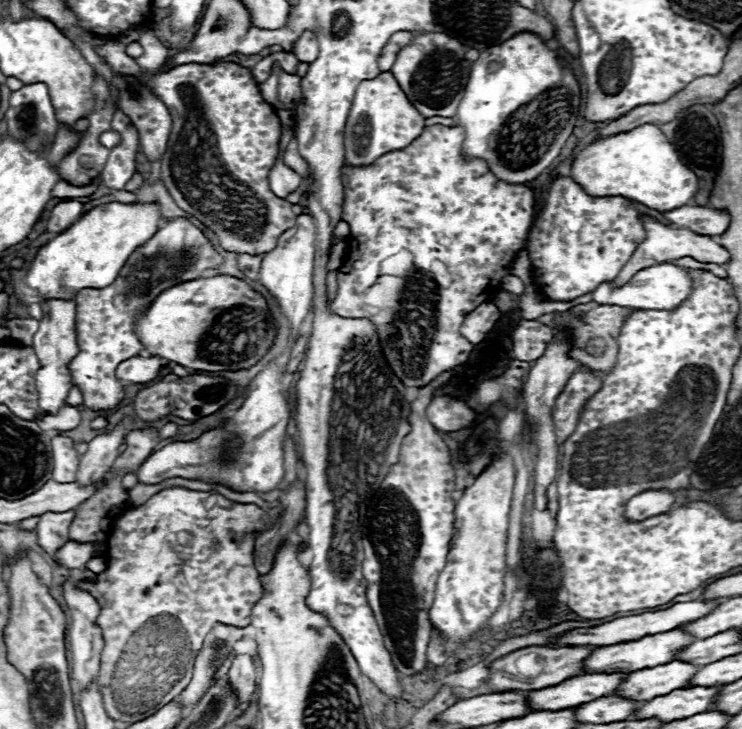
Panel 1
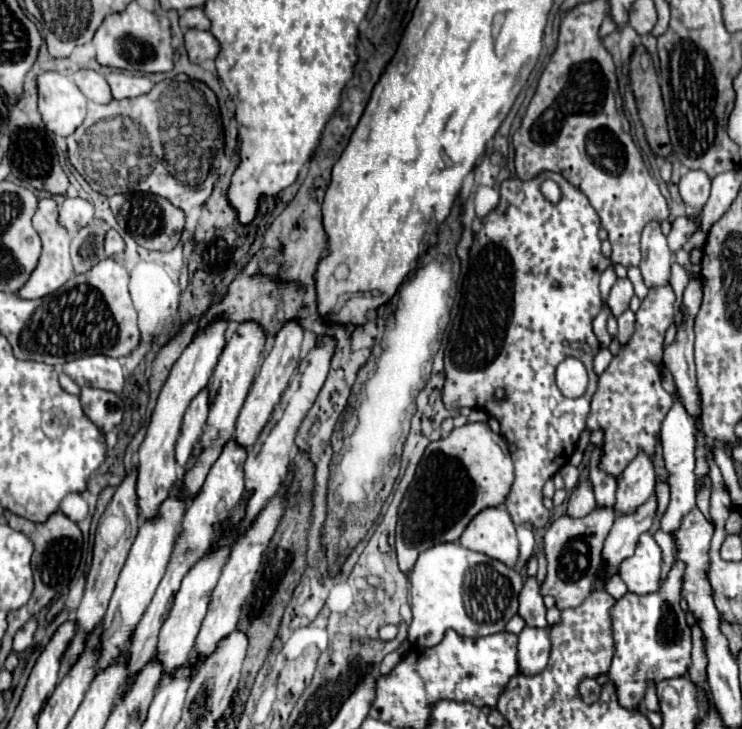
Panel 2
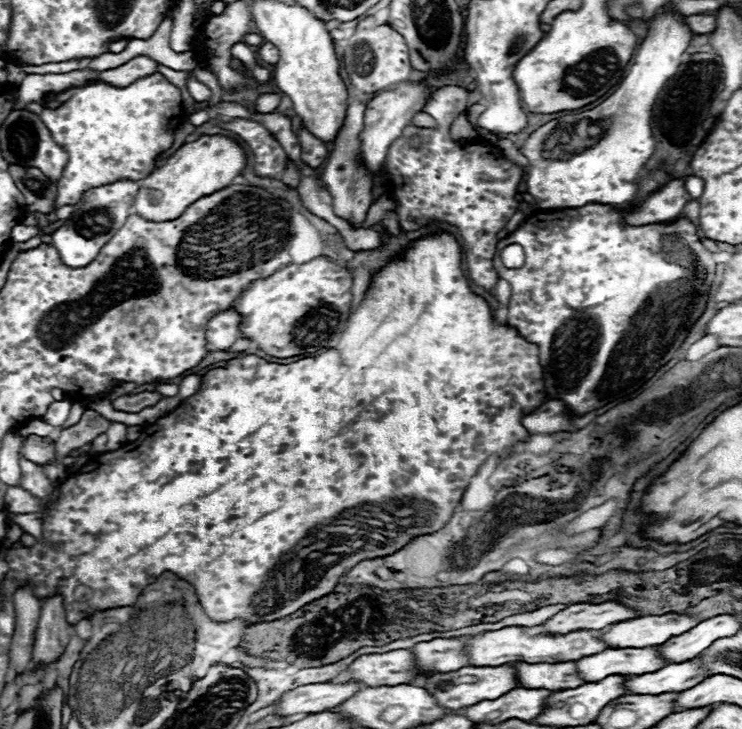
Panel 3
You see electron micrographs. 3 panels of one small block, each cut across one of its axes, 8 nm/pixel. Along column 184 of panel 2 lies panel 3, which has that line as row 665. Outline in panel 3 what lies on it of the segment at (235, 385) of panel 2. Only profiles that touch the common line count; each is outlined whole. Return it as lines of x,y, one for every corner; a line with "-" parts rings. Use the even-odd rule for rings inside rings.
508,626
508,628
502,628
502,630
472,636
472,638
466,640
464,648
466,648
466,654
468,654
470,666
502,666
502,664
510,664
510,662
554,664
556,662
576,661
582,656
602,652
606,646
602,642
594,640
594,634
596,632
592,632
592,630
576,630
576,632
570,632
570,634
564,634
564,636
550,636
550,634
530,636
530,634
522,632
518,626

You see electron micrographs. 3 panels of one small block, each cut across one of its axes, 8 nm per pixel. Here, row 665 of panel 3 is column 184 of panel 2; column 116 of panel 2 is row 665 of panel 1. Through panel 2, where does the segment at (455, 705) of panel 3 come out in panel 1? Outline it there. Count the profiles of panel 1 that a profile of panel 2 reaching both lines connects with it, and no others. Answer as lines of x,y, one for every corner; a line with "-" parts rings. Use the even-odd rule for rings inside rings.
670,630
670,632
662,632
662,634
654,634
654,636
644,636
640,640
618,642
618,644
610,644
610,646
596,646
592,650
592,654
582,662
582,670
586,674
594,674
594,672
612,674
612,672
632,672
632,670
652,668
658,664
668,664
674,656
674,648
682,648
682,644
690,644
690,640
694,640
694,638
686,636
684,632

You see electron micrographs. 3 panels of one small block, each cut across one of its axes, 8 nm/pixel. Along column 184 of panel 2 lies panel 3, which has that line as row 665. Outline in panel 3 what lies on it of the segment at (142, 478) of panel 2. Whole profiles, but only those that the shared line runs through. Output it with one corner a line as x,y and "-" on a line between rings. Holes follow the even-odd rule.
408,650
366,654
356,658
332,682
362,682
366,686
398,686
412,682
412,656

